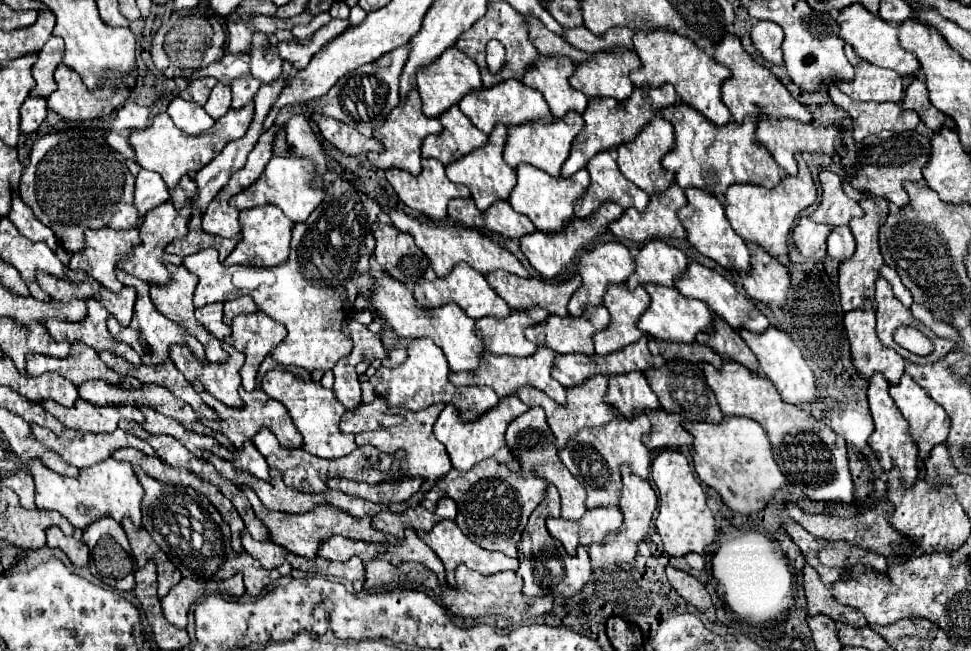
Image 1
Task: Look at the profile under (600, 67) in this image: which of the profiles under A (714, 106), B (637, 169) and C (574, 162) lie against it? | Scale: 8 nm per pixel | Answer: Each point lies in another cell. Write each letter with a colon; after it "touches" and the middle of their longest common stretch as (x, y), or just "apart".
A: touches (636, 68)
B: apart
C: touches (613, 97)

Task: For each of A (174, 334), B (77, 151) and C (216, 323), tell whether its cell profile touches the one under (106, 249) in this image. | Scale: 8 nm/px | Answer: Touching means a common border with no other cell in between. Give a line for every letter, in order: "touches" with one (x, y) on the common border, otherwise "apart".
A: touches (117, 277)
B: touches (101, 227)
C: apart

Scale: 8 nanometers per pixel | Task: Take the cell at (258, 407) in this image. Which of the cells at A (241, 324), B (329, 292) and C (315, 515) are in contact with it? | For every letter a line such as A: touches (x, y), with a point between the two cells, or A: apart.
A: touches (248, 391)
B: apart
C: apart

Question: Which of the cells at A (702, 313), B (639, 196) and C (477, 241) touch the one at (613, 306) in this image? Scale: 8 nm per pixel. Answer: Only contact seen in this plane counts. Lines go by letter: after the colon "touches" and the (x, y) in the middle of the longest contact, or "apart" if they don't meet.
A: touches (643, 311)
B: apart
C: apart

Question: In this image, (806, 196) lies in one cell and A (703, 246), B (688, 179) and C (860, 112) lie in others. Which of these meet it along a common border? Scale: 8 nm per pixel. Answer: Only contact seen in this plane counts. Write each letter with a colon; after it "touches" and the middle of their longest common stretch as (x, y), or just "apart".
A: touches (730, 223)
B: touches (752, 183)
C: apart

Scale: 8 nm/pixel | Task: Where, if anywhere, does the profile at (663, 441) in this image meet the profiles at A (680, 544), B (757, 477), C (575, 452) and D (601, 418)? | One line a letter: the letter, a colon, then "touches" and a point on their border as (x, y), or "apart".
A: touches (666, 448)
B: touches (689, 432)
C: touches (647, 432)
D: apart

